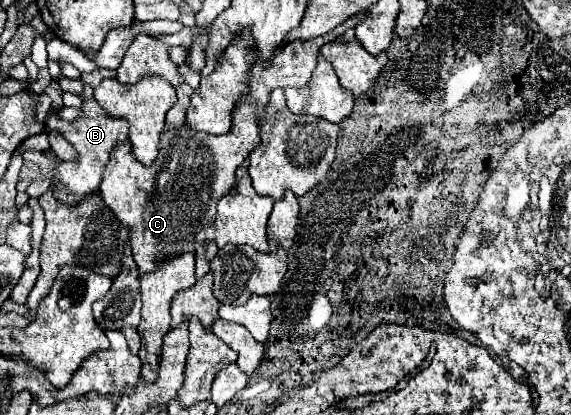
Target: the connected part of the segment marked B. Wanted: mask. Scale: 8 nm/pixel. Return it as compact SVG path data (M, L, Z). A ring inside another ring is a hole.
M84 100L82 102L82 116L74 122L59 122L59 118L52 113L52 130L58 130L78 150L78 160L74 162L60 162L54 166L54 160L40 152L24 152L24 162L34 162L38 166L38 180L50 178L50 190L56 200L60 200L66 206L76 206L86 196L96 194L100 188L100 182L104 178L104 168L110 160L110 152L118 144L128 142L128 122L122 118L108 118L96 100Z

